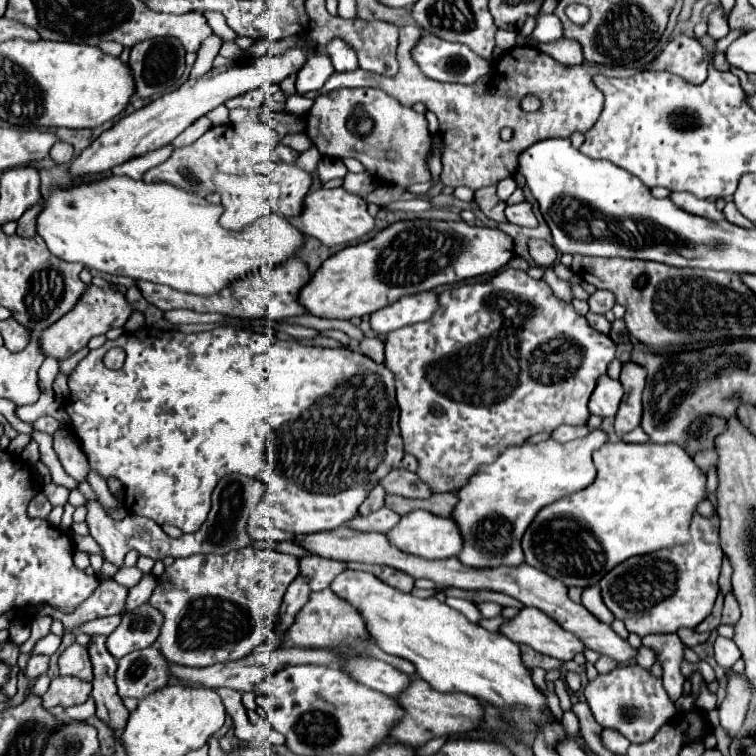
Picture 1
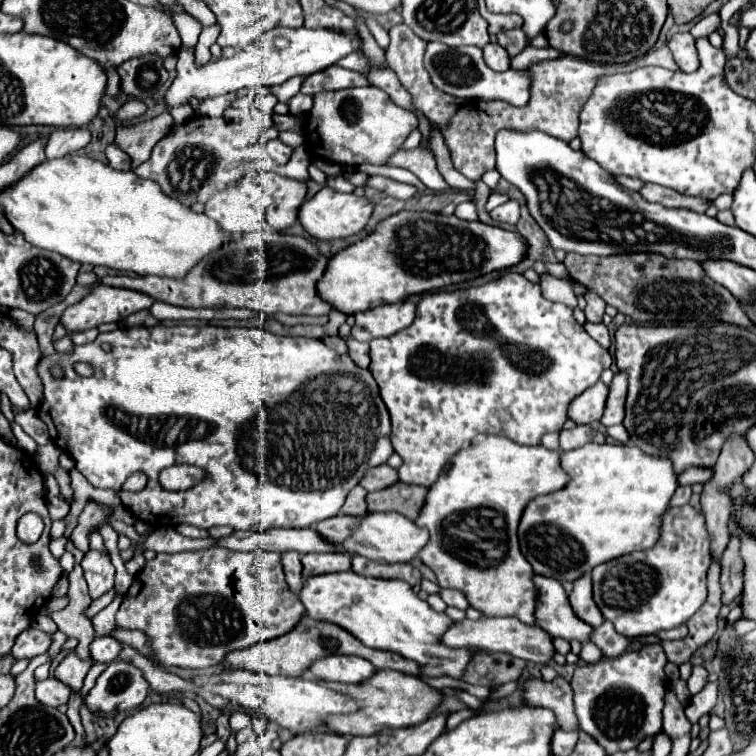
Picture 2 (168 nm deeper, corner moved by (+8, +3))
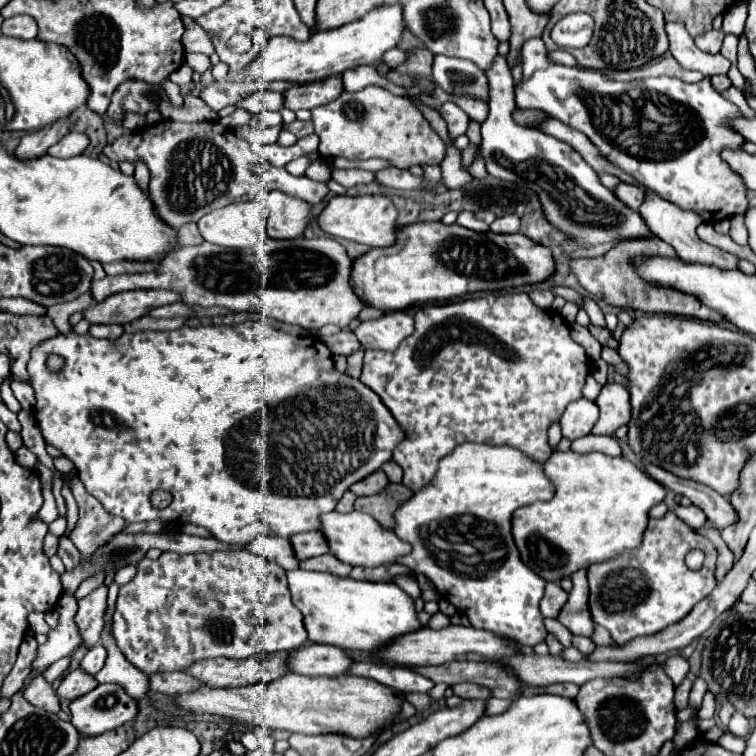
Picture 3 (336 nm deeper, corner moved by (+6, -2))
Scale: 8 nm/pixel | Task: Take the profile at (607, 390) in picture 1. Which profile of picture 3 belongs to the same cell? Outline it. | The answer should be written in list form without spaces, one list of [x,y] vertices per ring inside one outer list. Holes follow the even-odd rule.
[[[582,397],[570,403],[562,413],[562,419],[560,419],[562,437],[570,441],[580,439],[592,431],[596,421],[598,421],[598,407],[594,405],[594,401],[588,401]]]

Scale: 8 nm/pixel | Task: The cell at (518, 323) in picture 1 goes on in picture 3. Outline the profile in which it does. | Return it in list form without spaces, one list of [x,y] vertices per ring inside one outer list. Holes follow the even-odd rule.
[[[488,293],[488,295],[478,297],[478,299],[468,299],[468,301],[448,303],[448,305],[424,305],[414,315],[414,323],[416,323],[414,333],[410,337],[406,337],[396,351],[366,349],[364,351],[364,369],[362,369],[362,375],[360,375],[360,381],[380,395],[382,403],[392,411],[394,419],[406,431],[406,439],[394,449],[394,455],[392,455],[392,459],[404,469],[402,483],[412,491],[422,489],[424,485],[428,485],[432,481],[432,477],[436,473],[436,467],[438,467],[438,461],[442,457],[446,457],[448,453],[452,453],[454,447],[458,447],[466,441],[486,443],[486,445],[510,445],[510,447],[520,449],[524,455],[528,455],[536,463],[544,463],[552,455],[552,447],[548,445],[546,431],[548,431],[548,427],[554,419],[560,419],[560,415],[562,415],[562,411],[566,409],[568,403],[582,397],[584,379],[590,371],[590,359],[588,359],[586,351],[570,337],[570,327],[566,325],[566,321],[554,311],[538,309],[526,293],[508,293],[508,295]]]

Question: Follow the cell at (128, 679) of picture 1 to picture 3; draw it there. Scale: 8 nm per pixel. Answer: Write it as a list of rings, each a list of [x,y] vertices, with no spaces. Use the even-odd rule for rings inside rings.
[[[112,683],[98,685],[94,691],[70,703],[70,723],[84,737],[96,737],[134,721],[136,713],[136,701]]]

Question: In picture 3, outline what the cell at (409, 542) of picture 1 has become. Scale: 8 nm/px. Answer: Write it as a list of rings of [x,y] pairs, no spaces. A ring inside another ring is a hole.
[[[330,511],[322,515],[320,519],[320,531],[330,547],[330,553],[340,559],[342,563],[348,565],[362,565],[362,567],[378,567],[380,563],[394,563],[400,555],[406,555],[412,551],[412,547],[404,541],[400,541],[394,531],[382,529],[374,517],[360,513],[360,511],[350,511],[350,513],[336,513]]]

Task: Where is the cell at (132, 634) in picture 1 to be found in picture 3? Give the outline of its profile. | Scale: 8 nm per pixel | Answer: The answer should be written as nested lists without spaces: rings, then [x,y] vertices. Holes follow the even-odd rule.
[[[96,645],[96,647],[92,647],[92,649],[86,651],[84,659],[80,661],[80,667],[82,667],[88,675],[96,675],[96,673],[102,669],[104,661],[106,661],[106,649],[104,649],[102,645]]]

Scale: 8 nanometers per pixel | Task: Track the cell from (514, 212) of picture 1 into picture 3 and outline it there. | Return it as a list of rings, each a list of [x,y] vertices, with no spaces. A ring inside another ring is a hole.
[[[502,215],[490,225],[492,233],[518,233],[518,229],[520,229],[518,215]]]

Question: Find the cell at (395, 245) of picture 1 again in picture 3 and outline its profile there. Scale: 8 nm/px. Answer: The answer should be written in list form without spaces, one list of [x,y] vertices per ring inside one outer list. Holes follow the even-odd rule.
[[[440,221],[406,225],[398,231],[398,239],[392,247],[370,249],[362,257],[354,259],[352,265],[352,285],[356,295],[384,313],[404,311],[412,305],[422,305],[422,303],[446,303],[450,299],[476,291],[502,291],[502,289],[542,283],[552,275],[554,275],[554,257],[550,249],[540,243],[534,243],[532,239],[526,239],[526,235],[522,233],[514,235],[496,235],[492,231],[474,233],[470,229],[458,227],[456,223],[444,225]]]

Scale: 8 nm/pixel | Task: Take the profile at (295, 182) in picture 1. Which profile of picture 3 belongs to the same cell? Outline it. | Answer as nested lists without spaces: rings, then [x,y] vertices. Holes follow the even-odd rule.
[[[270,191],[266,195],[266,207],[270,211],[268,237],[270,239],[298,239],[310,221],[310,205],[298,197]]]

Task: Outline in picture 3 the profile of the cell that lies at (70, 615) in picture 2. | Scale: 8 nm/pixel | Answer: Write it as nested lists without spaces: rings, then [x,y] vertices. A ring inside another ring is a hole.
[[[78,481],[78,493],[72,493],[72,495],[78,503],[80,519],[70,539],[86,557],[86,555],[92,555],[102,543],[110,541],[110,537],[116,531],[122,531],[126,521],[122,517],[114,517],[114,515],[110,517],[110,513],[102,507],[102,503],[86,493],[82,481]]]

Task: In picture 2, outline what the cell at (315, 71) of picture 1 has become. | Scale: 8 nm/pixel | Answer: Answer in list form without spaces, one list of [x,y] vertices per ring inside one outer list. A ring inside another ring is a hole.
[[[290,78],[288,82],[280,84],[280,86],[272,86],[270,92],[280,100],[280,102],[288,102],[294,94],[300,92],[300,86],[302,86],[304,78]]]

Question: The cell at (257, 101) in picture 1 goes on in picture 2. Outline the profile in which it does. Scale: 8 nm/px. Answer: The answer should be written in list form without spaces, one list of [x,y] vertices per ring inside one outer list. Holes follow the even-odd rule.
[[[230,93],[224,96],[219,96],[215,98],[208,98],[208,100],[204,100],[204,102],[200,102],[200,108],[198,108],[198,112],[202,114],[202,116],[208,117],[222,117],[224,112],[225,104],[230,105],[236,99],[236,93]],[[224,97],[229,97],[230,101],[226,101]]]

